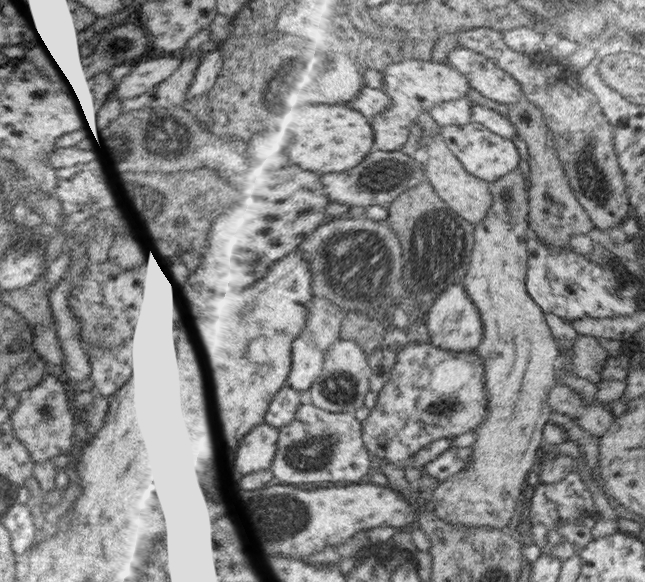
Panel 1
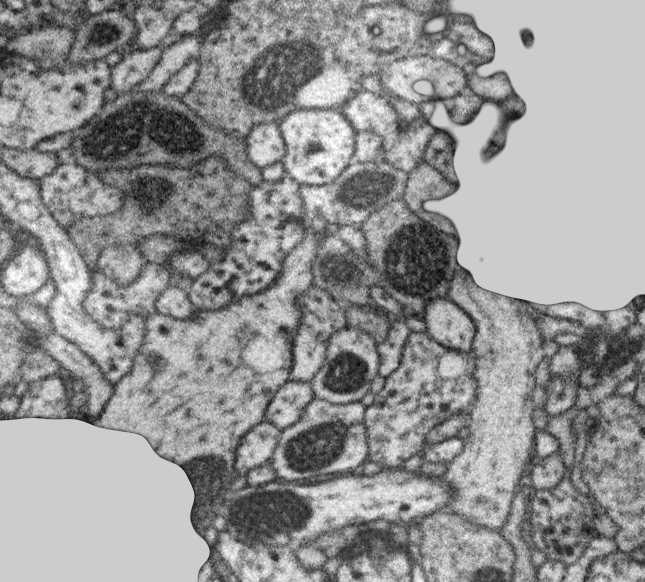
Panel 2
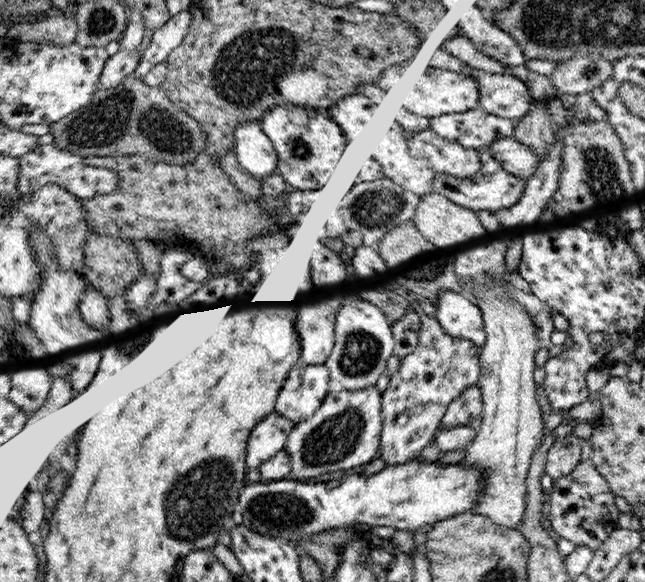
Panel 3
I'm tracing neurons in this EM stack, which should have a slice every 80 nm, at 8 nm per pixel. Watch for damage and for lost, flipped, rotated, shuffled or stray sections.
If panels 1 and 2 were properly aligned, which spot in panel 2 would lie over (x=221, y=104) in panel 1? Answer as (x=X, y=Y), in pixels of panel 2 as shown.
(x=211, y=95)

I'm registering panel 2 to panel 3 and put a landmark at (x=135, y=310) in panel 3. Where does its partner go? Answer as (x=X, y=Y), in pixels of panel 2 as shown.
(x=144, y=301)

